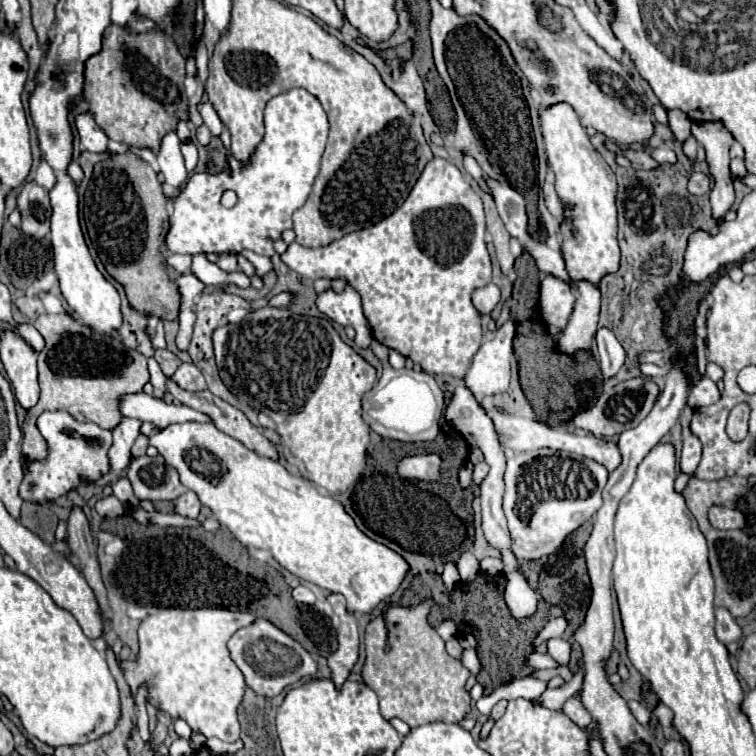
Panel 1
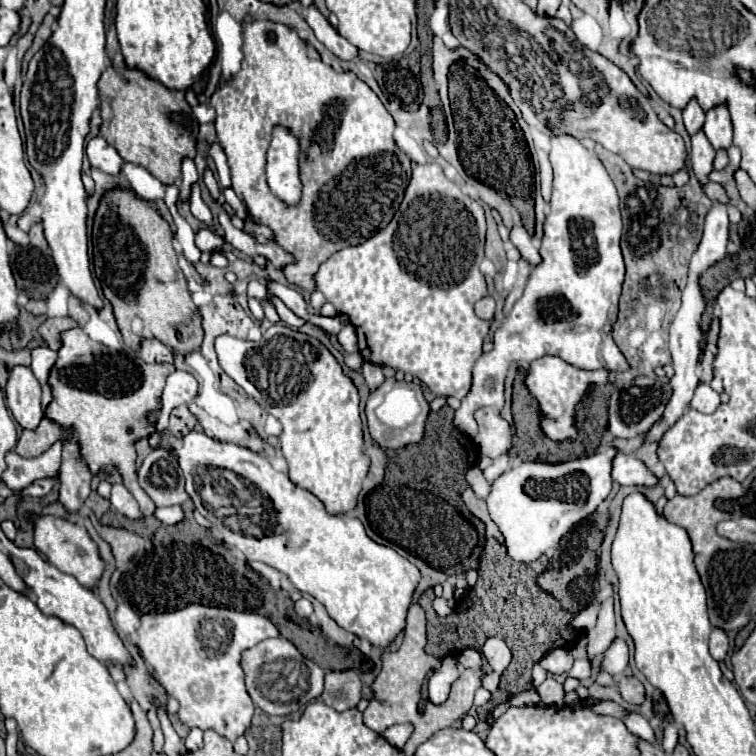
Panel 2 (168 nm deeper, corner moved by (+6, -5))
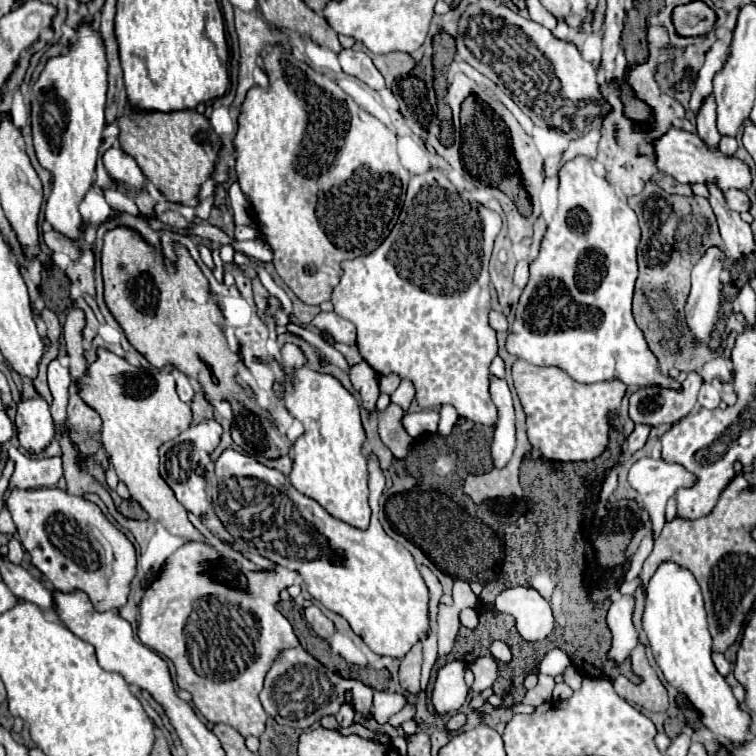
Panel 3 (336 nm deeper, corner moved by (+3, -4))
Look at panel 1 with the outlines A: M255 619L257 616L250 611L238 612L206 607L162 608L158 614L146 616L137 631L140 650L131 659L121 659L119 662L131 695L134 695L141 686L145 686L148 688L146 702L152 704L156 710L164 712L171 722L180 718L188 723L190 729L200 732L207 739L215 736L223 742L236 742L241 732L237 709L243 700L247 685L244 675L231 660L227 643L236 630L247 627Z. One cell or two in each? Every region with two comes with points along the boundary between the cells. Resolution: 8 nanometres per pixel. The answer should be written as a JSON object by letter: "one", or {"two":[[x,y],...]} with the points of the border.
{"A":"one"}

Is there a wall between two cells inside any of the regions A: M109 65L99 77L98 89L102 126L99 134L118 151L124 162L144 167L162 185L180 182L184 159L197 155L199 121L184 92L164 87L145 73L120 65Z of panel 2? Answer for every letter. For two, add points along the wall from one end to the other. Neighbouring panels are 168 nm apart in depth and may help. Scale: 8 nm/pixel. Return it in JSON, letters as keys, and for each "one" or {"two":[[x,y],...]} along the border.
{"A":"one"}

